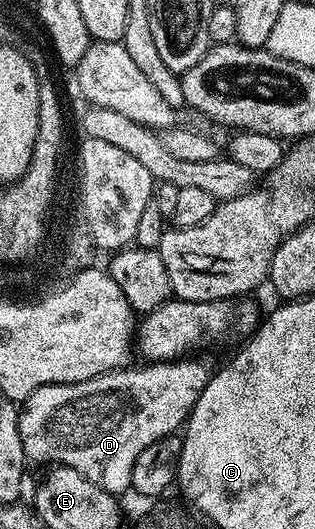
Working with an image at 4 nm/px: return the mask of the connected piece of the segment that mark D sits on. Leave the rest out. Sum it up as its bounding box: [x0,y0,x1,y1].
[17,356,211,496]

